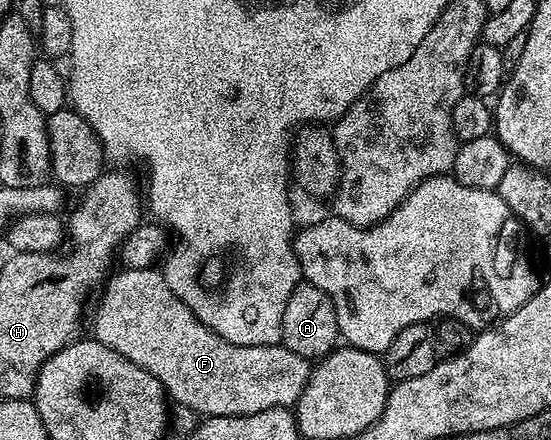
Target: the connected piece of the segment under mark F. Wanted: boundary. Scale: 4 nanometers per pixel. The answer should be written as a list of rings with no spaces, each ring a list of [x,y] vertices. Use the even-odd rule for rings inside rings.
[[[120,269],[118,272],[112,273],[106,279],[105,285],[102,287],[103,295],[99,298],[99,303],[95,306],[95,315],[90,315],[89,330],[93,333],[94,341],[105,344],[105,348],[113,348],[113,352],[117,352],[121,356],[125,356],[125,360],[133,360],[133,364],[137,364],[141,368],[145,368],[145,372],[149,372],[163,385],[167,391],[167,397],[175,406],[183,406],[187,410],[191,410],[196,416],[203,418],[216,418],[217,416],[249,416],[253,412],[265,412],[269,408],[277,408],[285,406],[294,407],[299,401],[301,392],[305,388],[305,384],[311,375],[312,363],[306,358],[297,356],[297,352],[289,352],[289,348],[285,348],[282,344],[273,346],[242,346],[241,344],[229,344],[229,340],[225,340],[221,336],[217,336],[217,332],[213,332],[205,324],[201,324],[201,320],[197,320],[197,316],[190,310],[181,299],[168,288],[163,282],[162,273],[158,269],[150,270],[125,270]]]

